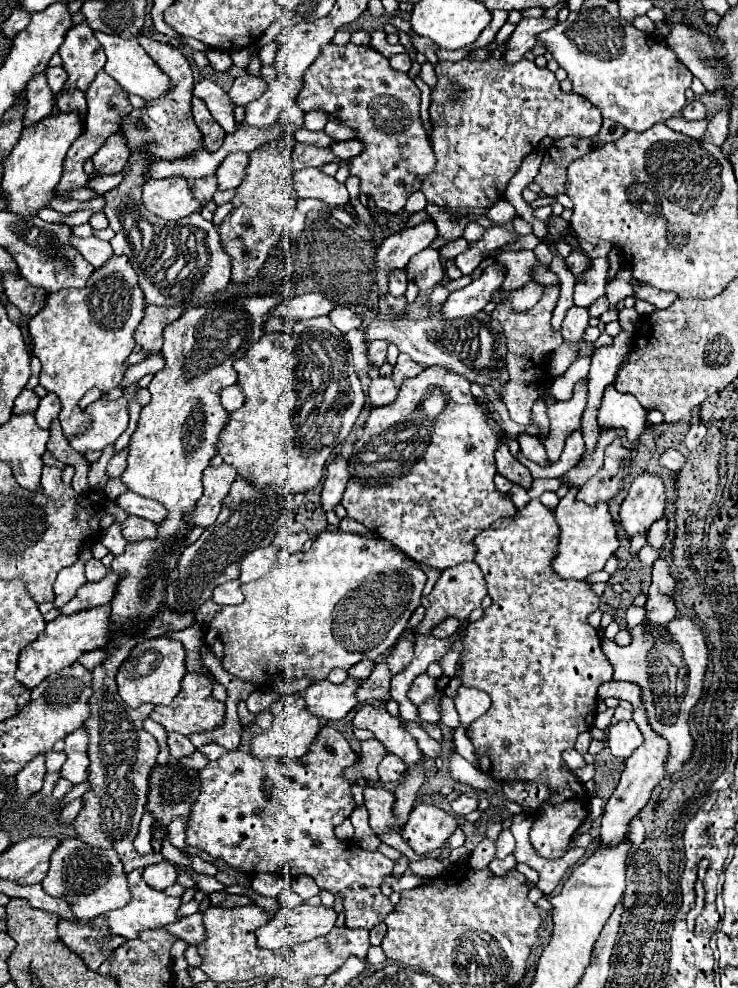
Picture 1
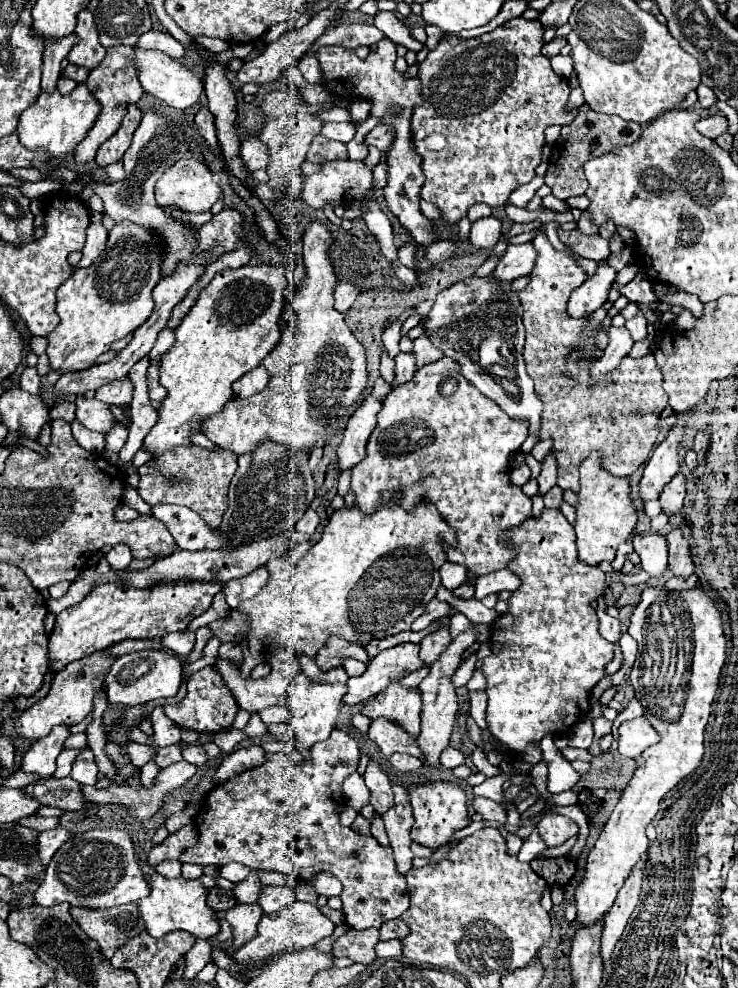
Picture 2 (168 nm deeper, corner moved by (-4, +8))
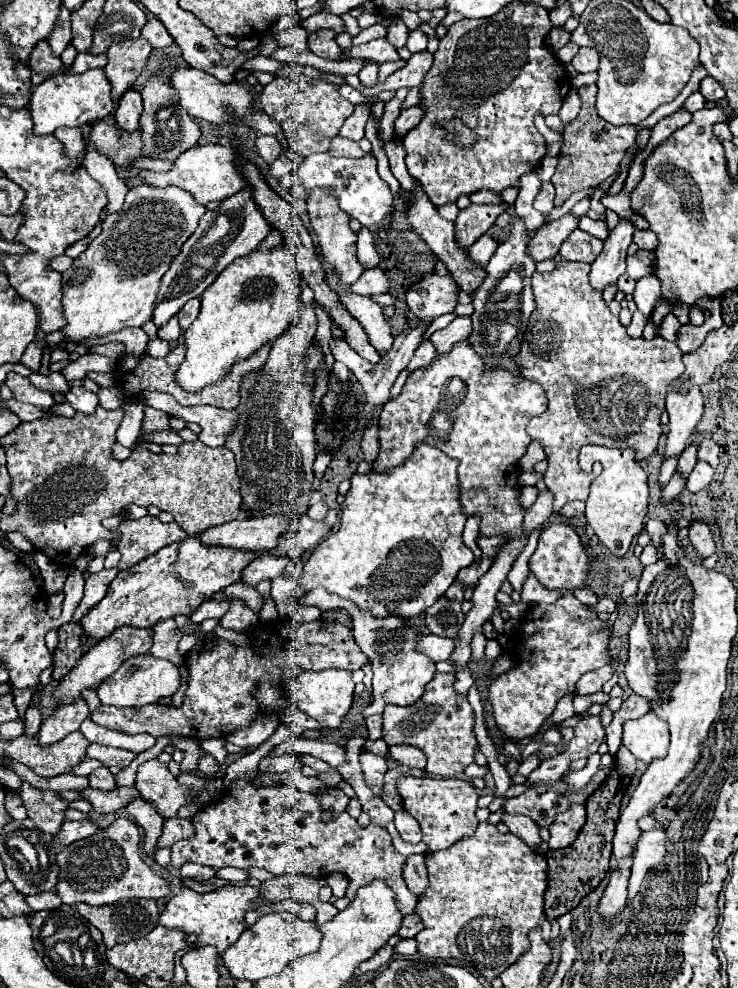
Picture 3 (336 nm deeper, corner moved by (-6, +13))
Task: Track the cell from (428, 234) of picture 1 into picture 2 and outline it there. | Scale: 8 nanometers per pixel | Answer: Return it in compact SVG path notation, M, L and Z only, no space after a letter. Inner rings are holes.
M522 17L518 19L510 19L504 25L496 27L490 33L484 33L476 39L460 39L454 33L448 33L444 39L440 39L440 43L428 53L428 57L418 65L418 75L420 77L420 85L422 85L422 97L424 103L416 105L414 113L412 113L412 121L410 121L410 129L412 129L412 143L414 143L414 151L422 157L422 173L426 177L424 187L422 187L422 199L434 203L436 207L442 209L444 213L444 223L452 225L458 223L460 217L464 217L468 213L468 209L474 203L486 203L492 207L502 207L508 203L508 197L512 191L516 191L520 185L530 183L536 177L536 167L542 161L542 147L544 147L544 129L550 125L568 125L568 121L572 121L572 117L576 117L578 111L566 113L564 107L568 103L568 95L570 95L570 87L568 81L560 75L556 75L550 67L550 59L546 59L540 49L544 45L544 27L538 19L534 21L526 21Z

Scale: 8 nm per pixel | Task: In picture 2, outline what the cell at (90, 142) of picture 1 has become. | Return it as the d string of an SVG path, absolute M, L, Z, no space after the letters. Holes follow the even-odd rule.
M110 47L106 51L106 57L104 61L90 71L88 75L88 81L86 81L90 93L94 93L94 97L98 99L98 103L102 105L102 113L98 117L98 121L94 123L94 127L88 131L88 135L84 137L84 141L76 147L76 163L88 163L96 157L96 149L100 143L104 143L108 137L112 137L112 133L116 133L116 129L120 127L122 123L122 117L126 113L126 107L130 103L136 103L144 89L138 81L138 69L134 67L134 47Z

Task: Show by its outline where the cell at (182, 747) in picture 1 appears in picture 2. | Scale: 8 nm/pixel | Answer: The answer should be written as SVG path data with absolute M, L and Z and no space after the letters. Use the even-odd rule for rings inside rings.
M188 745L184 751L182 751L182 757L184 761L196 765L196 767L204 767L208 763L208 757L206 757L206 751L204 747L200 745Z

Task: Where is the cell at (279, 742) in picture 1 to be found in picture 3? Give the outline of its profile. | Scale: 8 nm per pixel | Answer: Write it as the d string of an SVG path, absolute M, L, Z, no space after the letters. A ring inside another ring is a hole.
M322 670L322 672L300 672L288 686L294 702L298 708L314 718L322 728L338 728L342 718L348 714L352 706L352 694L354 694L354 682L350 678L352 674L348 670Z

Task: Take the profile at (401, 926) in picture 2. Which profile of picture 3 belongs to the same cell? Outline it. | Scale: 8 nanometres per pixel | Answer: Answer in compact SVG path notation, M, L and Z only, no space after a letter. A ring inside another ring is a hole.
M408 914L402 920L402 928L398 930L398 936L402 936L402 938L414 938L422 928L424 928L422 920L416 914Z

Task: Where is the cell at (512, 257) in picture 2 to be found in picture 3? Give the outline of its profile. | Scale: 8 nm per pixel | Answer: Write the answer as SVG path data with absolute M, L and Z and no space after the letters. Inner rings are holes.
M566 214L560 220L544 224L538 230L538 234L528 242L526 252L530 252L530 258L534 258L536 262L552 258L560 250L560 244L576 226L578 226L578 216L570 216L570 214Z

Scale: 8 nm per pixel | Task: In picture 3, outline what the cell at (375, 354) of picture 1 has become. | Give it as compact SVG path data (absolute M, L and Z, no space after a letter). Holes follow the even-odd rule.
M430 274L408 290L406 304L412 310L412 314L416 314L416 318L434 320L454 310L454 306L458 304L456 290L458 286L450 274L446 276Z

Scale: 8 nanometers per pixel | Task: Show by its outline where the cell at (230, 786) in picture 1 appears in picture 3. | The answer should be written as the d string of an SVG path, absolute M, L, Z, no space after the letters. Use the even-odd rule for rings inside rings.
M246 782L244 788L220 792L218 798L192 818L192 824L196 834L172 846L174 868L186 862L212 868L258 866L274 876L304 874L312 878L326 878L330 872L342 872L350 882L346 896L354 896L358 888L380 878L394 890L402 914L414 912L418 902L418 896L406 888L402 878L406 856L394 850L388 830L374 824L362 828L348 812L324 810L320 806L320 796L314 792L300 792L288 784L256 786L254 782Z

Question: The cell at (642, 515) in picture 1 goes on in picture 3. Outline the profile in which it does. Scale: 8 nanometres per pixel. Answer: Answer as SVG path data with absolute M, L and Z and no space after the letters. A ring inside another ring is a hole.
M690 388L688 394L678 394L678 392L668 392L666 398L666 410L670 416L668 422L668 444L664 452L664 460L668 458L680 458L680 454L686 448L688 438L692 436L698 420L702 418L704 404L702 404L702 394L700 388Z

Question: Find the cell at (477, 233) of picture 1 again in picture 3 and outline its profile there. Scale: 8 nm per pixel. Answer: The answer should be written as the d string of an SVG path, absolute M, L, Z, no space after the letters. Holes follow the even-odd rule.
M488 190L474 192L474 194L470 196L470 200L472 200L472 204L500 204L500 202L502 202L500 196L496 196L494 192L488 192Z

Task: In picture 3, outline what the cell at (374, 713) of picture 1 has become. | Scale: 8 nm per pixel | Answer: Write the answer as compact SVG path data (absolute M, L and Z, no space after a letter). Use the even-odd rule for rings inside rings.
M322 587L314 588L299 601L304 606L316 606L322 611L343 608L348 610L352 616L354 638L356 638L358 646L362 648L362 652L368 656L368 660L372 664L372 672L374 672L372 704L363 711L364 718L382 714L384 706L388 706L388 704L410 706L422 696L422 692L424 692L426 684L432 680L436 668L430 658L426 658L414 650L414 642L416 642L418 634L412 630L412 626L408 622L404 622L398 616L386 616L384 620L374 618L370 612L360 612L353 602L332 594Z

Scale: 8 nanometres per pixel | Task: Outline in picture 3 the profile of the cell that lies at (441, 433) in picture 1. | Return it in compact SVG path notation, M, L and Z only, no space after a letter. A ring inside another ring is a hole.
M466 340L458 342L452 352L436 356L428 368L412 372L396 398L390 398L380 412L378 428L378 458L372 462L372 472L388 472L396 466L402 466L406 458L414 452L416 442L424 442L440 448L450 458L456 458L458 464L458 482L460 482L460 504L466 516L480 518L480 536L504 536L508 542L524 534L524 508L520 506L520 486L518 484L518 460L530 444L526 434L526 424L532 416L538 416L546 410L546 394L540 384L530 380L518 380L514 374L504 370L484 368L484 360L472 350Z

